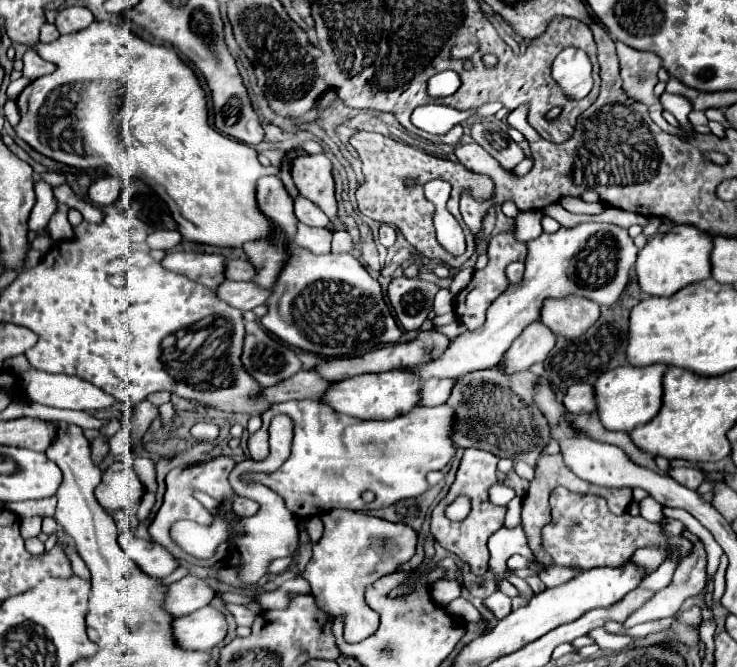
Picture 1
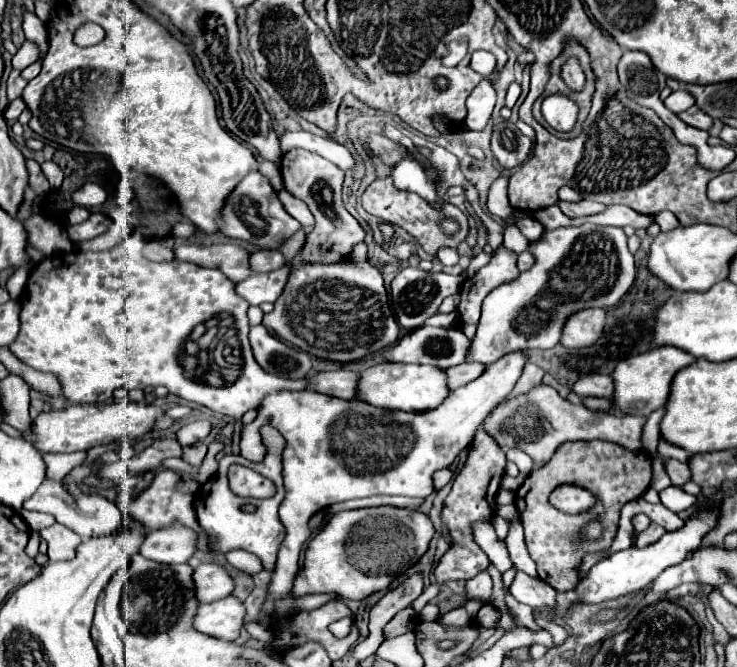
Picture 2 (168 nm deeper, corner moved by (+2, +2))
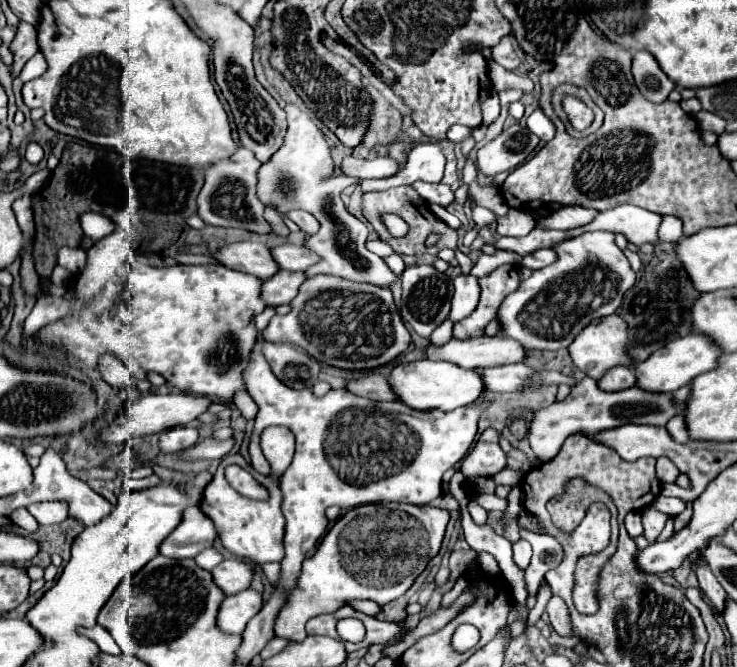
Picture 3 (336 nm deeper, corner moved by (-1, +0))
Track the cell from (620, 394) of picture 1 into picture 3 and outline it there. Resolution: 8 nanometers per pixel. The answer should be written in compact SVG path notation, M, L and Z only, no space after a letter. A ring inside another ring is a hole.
M689 333L677 341L669 341L669 345L663 345L661 349L657 349L657 353L651 353L645 361L637 363L633 367L635 379L637 379L635 387L639 387L641 391L647 391L647 393L671 395L679 387L691 383L693 377L717 367L719 355L721 353L717 353L717 349L713 349L713 341L705 341L705 337L701 337L699 333Z

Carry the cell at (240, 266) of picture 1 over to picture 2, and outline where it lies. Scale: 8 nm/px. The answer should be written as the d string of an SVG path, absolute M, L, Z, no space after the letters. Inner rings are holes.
M256 251L250 255L250 267L252 271L256 273L268 273L268 271L274 271L274 269L280 269L284 267L288 261L286 257L280 253L280 251Z

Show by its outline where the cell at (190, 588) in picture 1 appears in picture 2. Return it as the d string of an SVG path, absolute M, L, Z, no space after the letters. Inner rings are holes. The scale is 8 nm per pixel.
M202 563L194 571L194 583L196 583L196 595L200 603L224 599L234 591L232 577L222 565L216 563Z

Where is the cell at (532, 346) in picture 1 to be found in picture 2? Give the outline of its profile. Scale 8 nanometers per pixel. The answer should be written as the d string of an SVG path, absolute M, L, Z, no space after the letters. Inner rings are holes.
M524 353L504 355L480 379L458 387L440 407L422 413L378 409L358 399L344 401L316 391L276 391L266 395L258 407L258 417L242 429L240 447L242 457L258 463L266 454L258 429L268 423L284 435L286 449L282 463L286 497L280 505L280 521L286 537L278 551L276 569L268 583L268 597L258 617L270 617L276 603L290 595L298 573L300 549L312 535L308 521L314 513L338 501L372 495L428 497L434 491L432 475L438 469L450 467L462 449L470 445L476 429L490 415L490 409L514 389L524 363Z

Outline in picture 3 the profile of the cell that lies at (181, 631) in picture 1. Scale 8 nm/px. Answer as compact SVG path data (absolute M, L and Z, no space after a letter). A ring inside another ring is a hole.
M245 589L223 599L217 613L217 627L229 635L241 635L249 619L261 609L263 599L255 589Z

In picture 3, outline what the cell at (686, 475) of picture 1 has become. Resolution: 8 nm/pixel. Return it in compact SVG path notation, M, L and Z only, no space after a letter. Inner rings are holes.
M659 457L657 459L657 477L663 483L675 483L679 477L679 469L673 465L673 461L669 457Z

